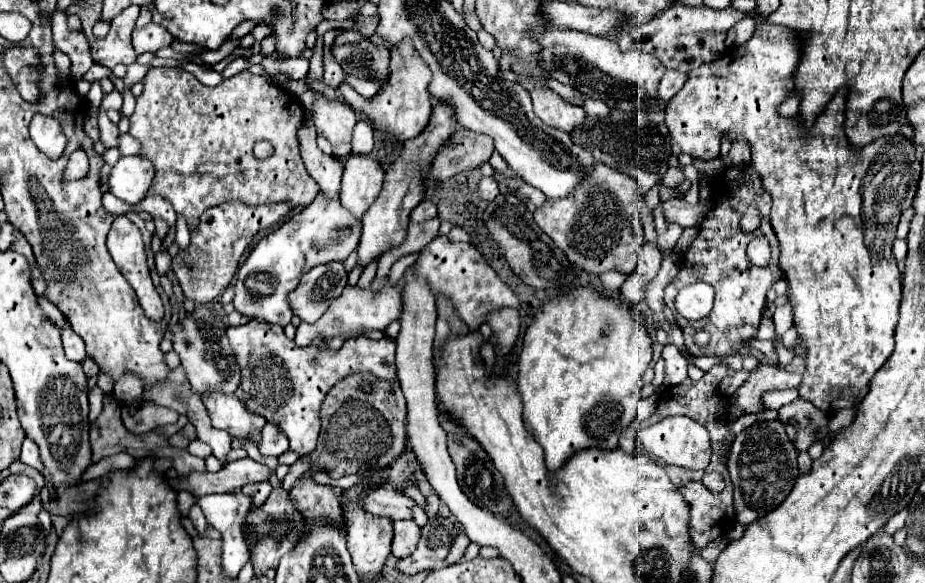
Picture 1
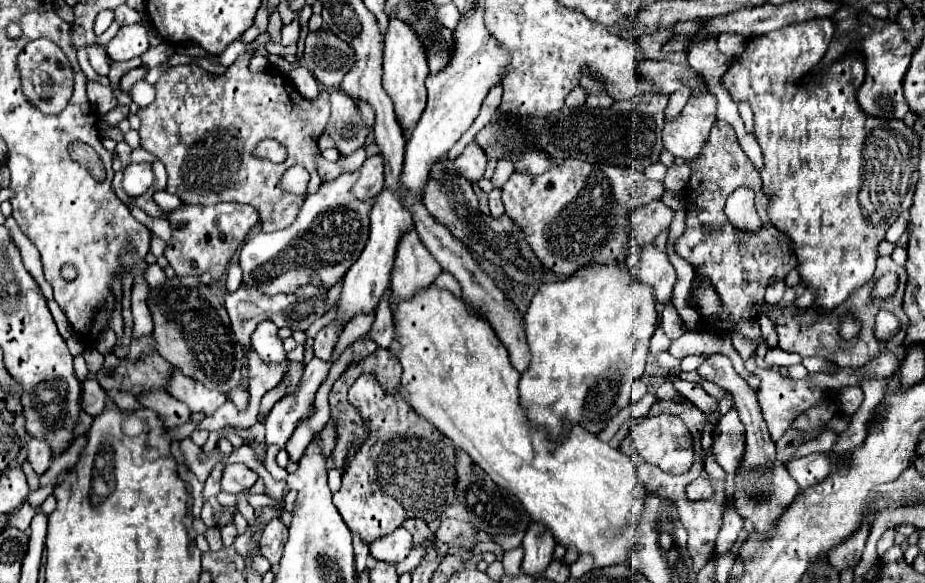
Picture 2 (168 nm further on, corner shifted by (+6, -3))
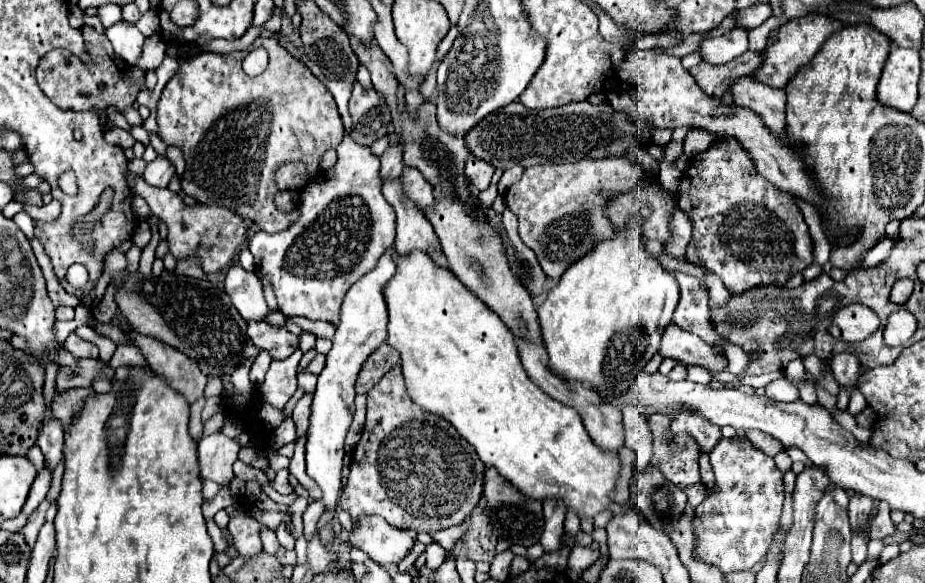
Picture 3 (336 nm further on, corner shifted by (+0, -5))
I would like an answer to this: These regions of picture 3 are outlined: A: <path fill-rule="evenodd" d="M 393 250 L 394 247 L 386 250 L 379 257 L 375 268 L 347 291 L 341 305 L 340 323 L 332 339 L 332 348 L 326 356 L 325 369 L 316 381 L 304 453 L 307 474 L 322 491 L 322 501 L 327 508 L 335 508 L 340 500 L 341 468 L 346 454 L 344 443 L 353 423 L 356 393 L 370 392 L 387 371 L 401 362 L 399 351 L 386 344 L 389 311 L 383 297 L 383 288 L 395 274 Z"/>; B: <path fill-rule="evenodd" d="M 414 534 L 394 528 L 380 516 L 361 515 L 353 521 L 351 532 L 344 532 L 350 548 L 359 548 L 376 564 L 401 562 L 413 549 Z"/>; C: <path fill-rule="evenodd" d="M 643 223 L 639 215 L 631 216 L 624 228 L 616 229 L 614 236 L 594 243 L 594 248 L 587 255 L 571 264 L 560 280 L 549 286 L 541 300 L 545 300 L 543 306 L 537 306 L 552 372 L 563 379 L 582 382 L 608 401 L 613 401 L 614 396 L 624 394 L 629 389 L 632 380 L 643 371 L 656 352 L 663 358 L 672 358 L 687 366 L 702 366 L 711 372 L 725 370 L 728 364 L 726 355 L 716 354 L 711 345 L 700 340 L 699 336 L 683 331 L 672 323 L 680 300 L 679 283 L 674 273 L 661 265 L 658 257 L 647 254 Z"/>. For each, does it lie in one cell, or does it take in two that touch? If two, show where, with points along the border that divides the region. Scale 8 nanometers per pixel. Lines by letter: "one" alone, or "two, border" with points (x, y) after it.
A: two, border (385, 343), (377, 347), (363, 362), (355, 383), (356, 392)
B: one
C: two, border (671, 322), (661, 334), (658, 351)

